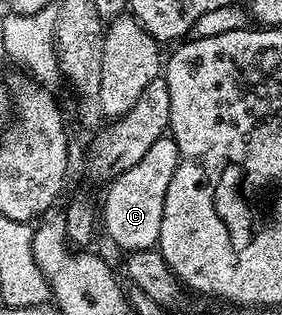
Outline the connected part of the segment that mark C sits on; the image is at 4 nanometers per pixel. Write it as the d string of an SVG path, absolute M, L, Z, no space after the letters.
M167 134L152 142L152 150L148 150L148 154L144 154L136 166L124 170L124 174L109 181L105 189L107 192L106 201L102 204L102 216L100 212L100 224L106 227L107 234L120 247L126 248L127 253L144 252L157 245L160 222L164 218L165 194L176 172L177 162L178 147L174 137Z

